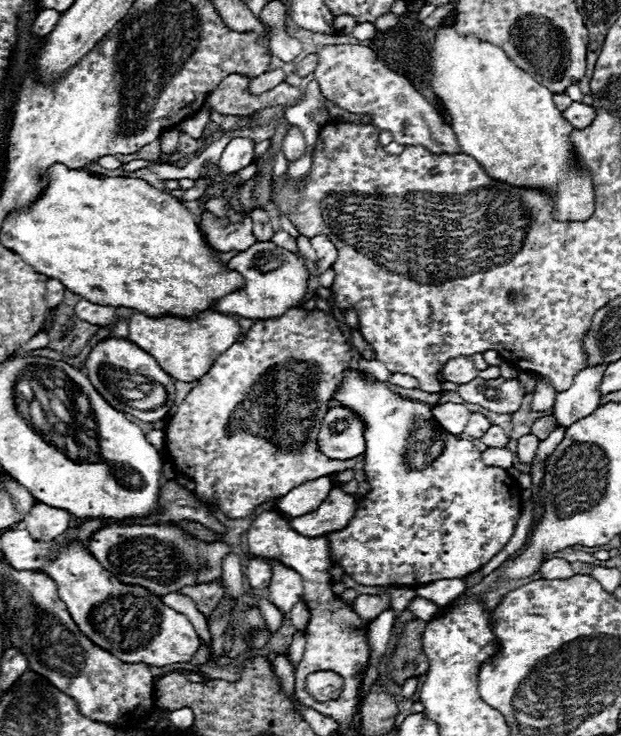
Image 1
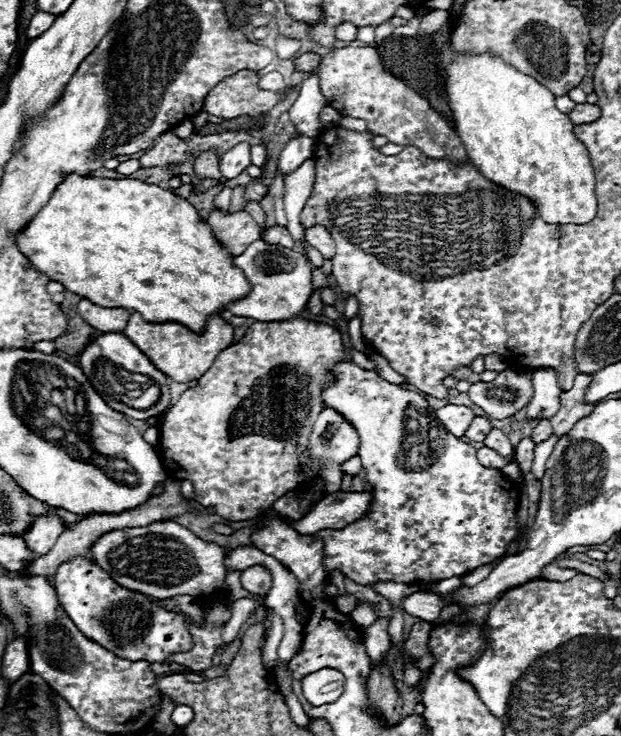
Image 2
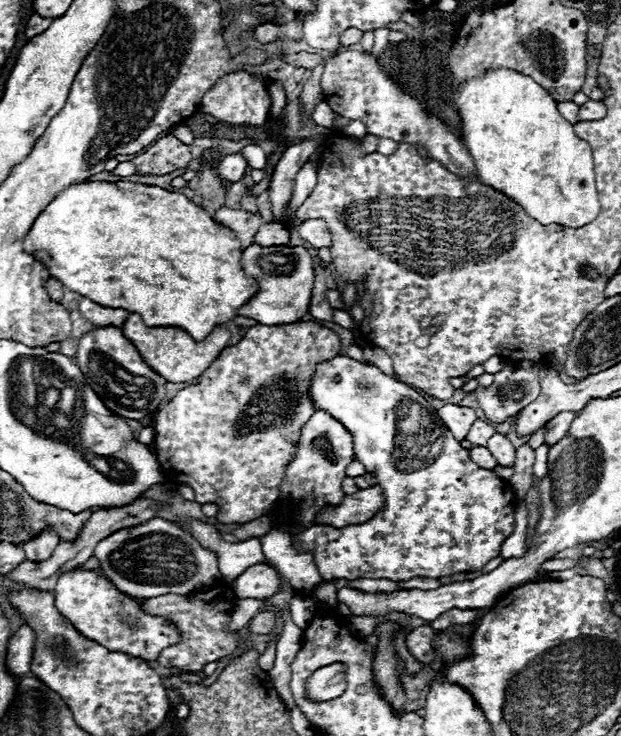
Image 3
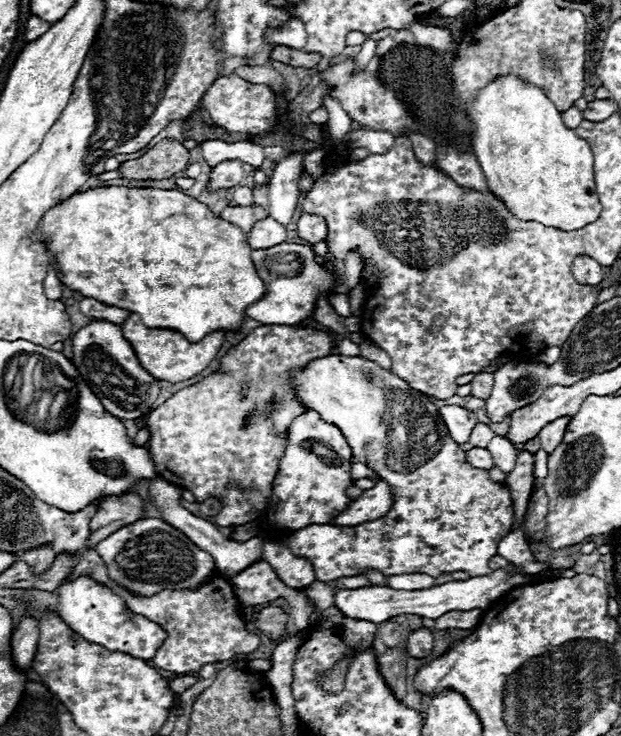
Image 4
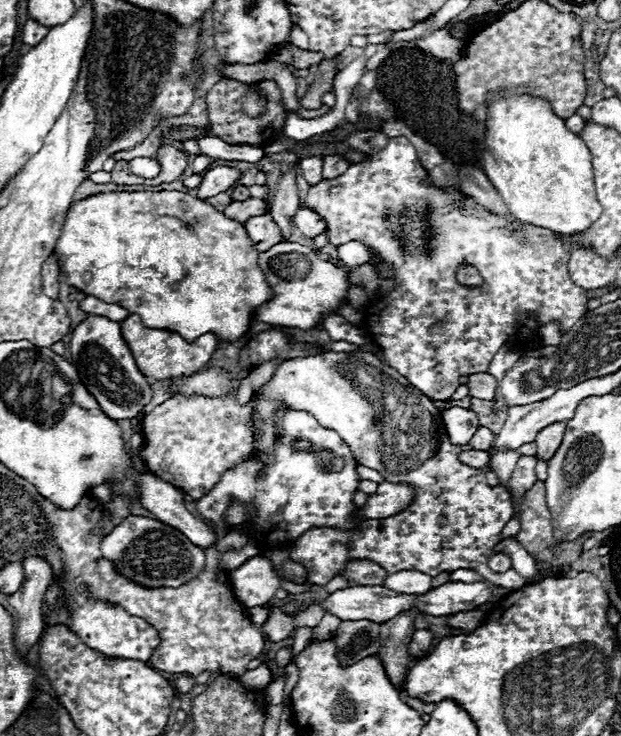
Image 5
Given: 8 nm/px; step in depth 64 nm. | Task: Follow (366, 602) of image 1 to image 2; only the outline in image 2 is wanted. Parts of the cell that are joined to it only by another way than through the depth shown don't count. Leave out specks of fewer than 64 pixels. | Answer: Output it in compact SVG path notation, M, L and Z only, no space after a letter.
M360 604L360 606L356 606L356 610L350 614L350 618L352 618L352 622L354 622L358 628L366 630L368 626L372 626L372 624L376 622L376 610L374 610L372 604Z

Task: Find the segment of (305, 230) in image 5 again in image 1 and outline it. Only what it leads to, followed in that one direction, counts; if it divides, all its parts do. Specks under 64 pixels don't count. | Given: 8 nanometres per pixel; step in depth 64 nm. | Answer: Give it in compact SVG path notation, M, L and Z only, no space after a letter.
M316 234L316 236L312 236L310 238L310 242L312 242L312 248L316 250L316 254L318 254L318 262L314 264L314 268L312 268L312 272L310 274L316 274L316 272L324 272L328 266L332 266L334 264L334 260L336 260L336 246L330 242L330 238L328 236L324 236L324 234Z

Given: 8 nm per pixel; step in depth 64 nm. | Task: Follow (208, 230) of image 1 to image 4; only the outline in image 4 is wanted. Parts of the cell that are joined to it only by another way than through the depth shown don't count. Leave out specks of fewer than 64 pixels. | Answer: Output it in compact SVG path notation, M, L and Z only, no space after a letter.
M226 206L220 216L236 226L240 226L244 232L250 232L250 228L254 224L268 216L268 212L264 211L261 206Z

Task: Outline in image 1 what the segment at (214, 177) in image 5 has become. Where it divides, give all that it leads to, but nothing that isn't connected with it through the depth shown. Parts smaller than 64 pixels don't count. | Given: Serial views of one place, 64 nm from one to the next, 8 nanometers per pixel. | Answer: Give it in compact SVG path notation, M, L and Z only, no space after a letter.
M234 138L222 152L218 166L226 176L232 176L238 170L250 166L252 162L254 162L254 142L250 138Z

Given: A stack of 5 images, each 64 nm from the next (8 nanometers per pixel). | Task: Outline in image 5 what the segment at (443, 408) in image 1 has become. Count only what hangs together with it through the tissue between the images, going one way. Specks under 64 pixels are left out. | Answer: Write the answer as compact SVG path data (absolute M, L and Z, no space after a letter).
M452 406L452 408L448 408L448 410L442 412L442 418L444 418L448 440L452 444L456 444L456 446L468 444L470 438L480 428L480 420L478 420L476 412L468 410L468 408Z

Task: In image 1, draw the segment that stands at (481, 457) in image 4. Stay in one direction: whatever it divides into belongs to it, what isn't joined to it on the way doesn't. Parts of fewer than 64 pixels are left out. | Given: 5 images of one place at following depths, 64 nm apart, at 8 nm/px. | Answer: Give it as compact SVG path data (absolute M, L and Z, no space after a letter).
M486 448L482 452L482 462L486 466L498 466L506 470L514 464L514 454L508 448Z

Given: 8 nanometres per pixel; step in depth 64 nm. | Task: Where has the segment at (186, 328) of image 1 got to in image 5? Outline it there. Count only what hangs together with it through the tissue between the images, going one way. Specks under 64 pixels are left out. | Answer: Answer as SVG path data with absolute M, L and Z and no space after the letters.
M130 314L126 320L122 320L120 330L122 330L124 342L128 344L132 356L134 356L138 370L144 376L154 378L154 380L170 380L170 378L194 374L212 358L212 354L216 352L216 346L218 346L218 338L214 334L204 334L194 342L186 342L176 332L146 328L136 314Z

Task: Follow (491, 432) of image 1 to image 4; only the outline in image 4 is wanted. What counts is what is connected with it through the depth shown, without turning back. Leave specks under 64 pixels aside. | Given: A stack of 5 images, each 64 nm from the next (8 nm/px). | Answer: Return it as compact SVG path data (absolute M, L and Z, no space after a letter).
M496 436L492 438L492 442L488 444L488 450L492 454L492 462L496 468L500 468L504 474L510 474L514 464L516 464L516 456L518 450L504 438L504 436Z

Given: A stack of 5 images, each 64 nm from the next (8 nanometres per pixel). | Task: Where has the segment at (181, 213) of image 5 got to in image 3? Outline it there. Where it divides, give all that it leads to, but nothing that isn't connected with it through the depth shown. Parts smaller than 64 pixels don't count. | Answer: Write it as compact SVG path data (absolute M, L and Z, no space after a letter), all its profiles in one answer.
M82 182L82 184L72 184L68 190L60 192L48 206L46 210L38 216L38 224L30 228L30 232L24 238L24 250L34 252L38 260L42 260L48 266L50 276L58 278L68 290L78 292L86 298L92 298L94 302L100 302L100 306L124 306L128 312L136 312L142 316L146 326L176 326L186 330L196 342L204 340L216 326L228 324L238 316L238 308L244 306L250 298L256 296L258 292L258 280L246 276L246 272L240 266L242 258L242 246L236 234L222 226L216 224L214 218L198 204L188 200L180 192L170 192L160 186L144 186L144 184L132 184L132 182Z

